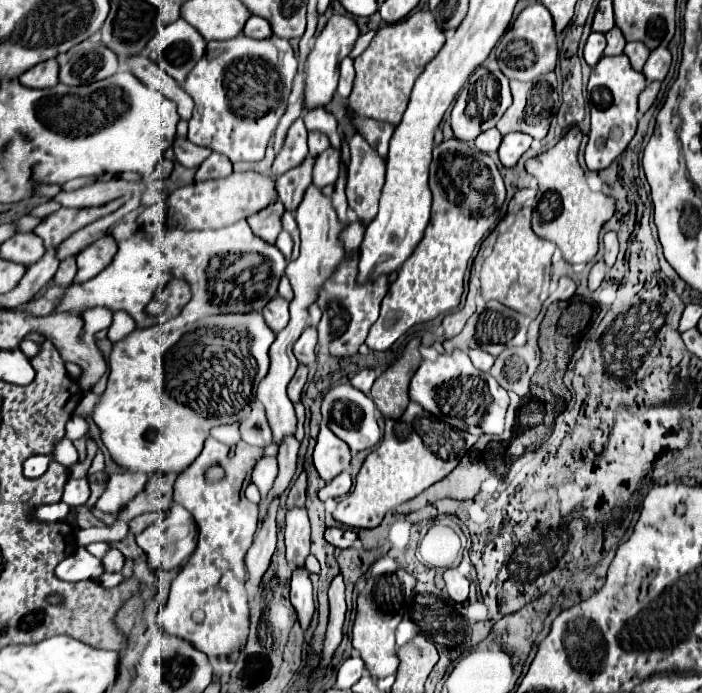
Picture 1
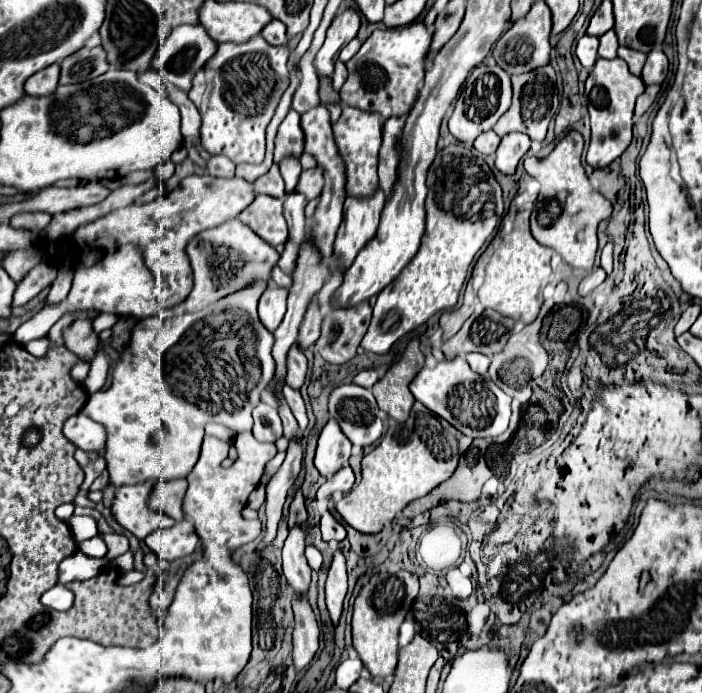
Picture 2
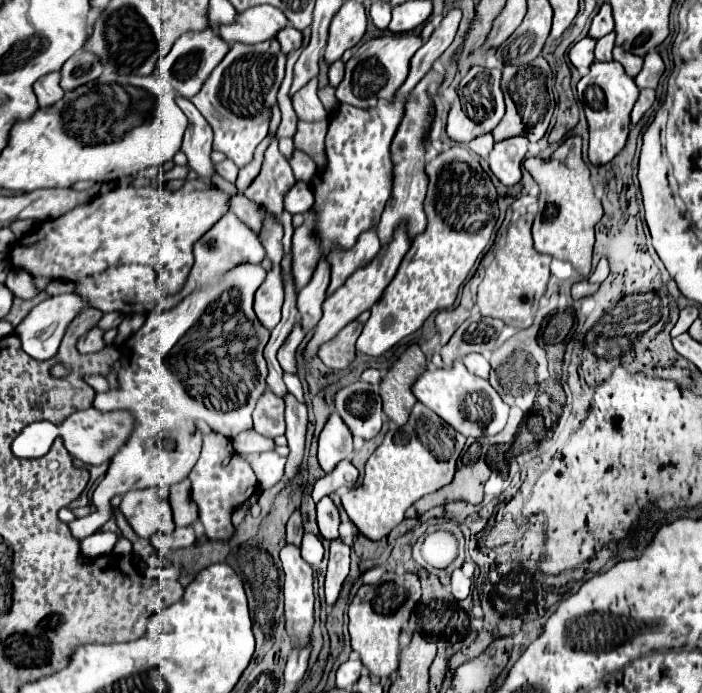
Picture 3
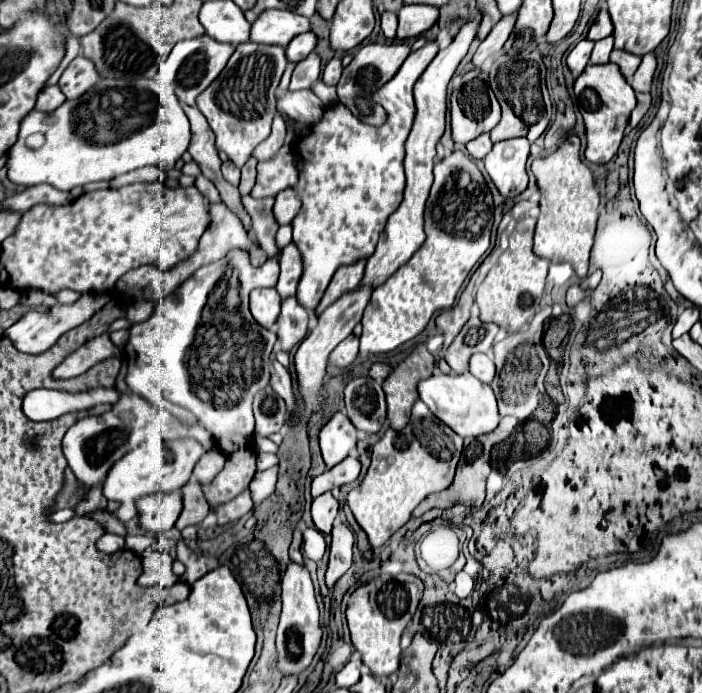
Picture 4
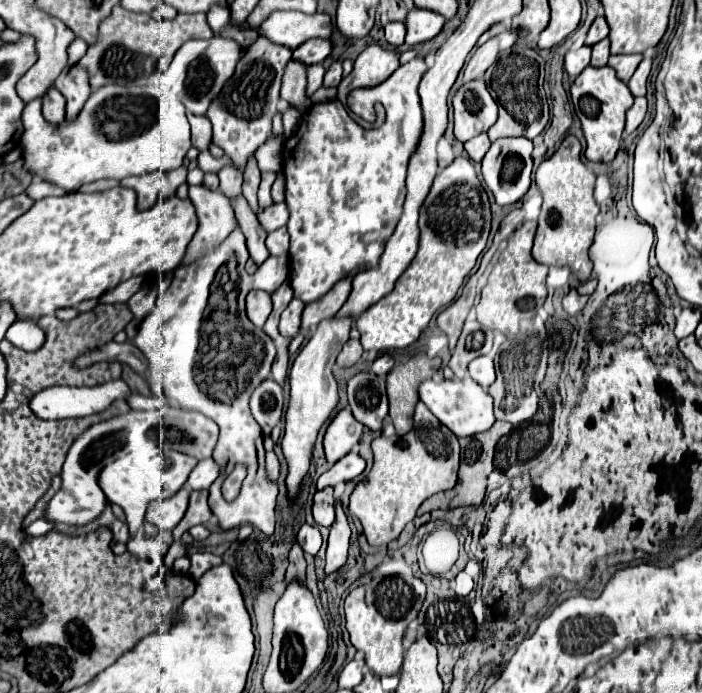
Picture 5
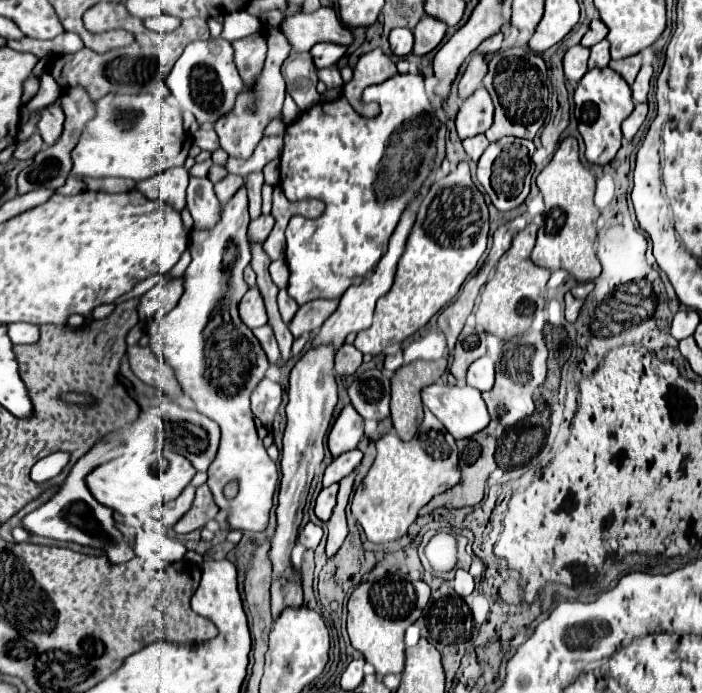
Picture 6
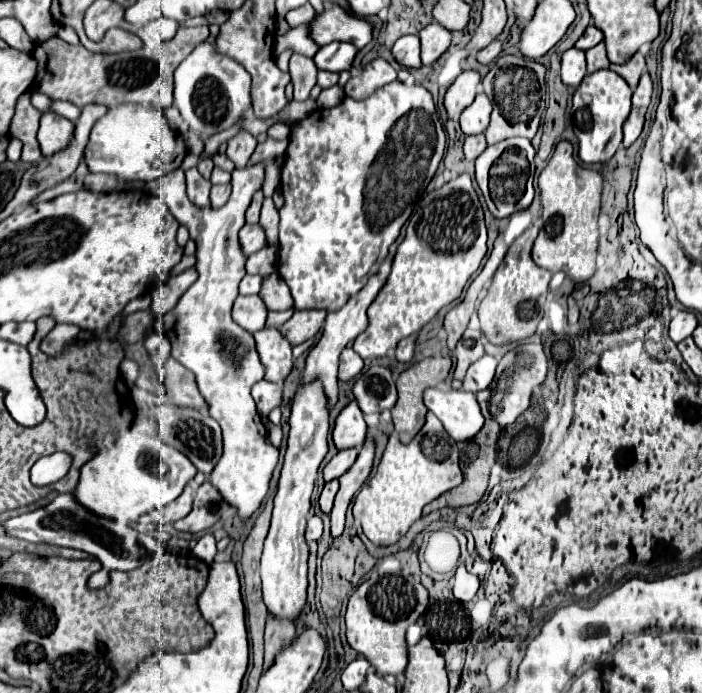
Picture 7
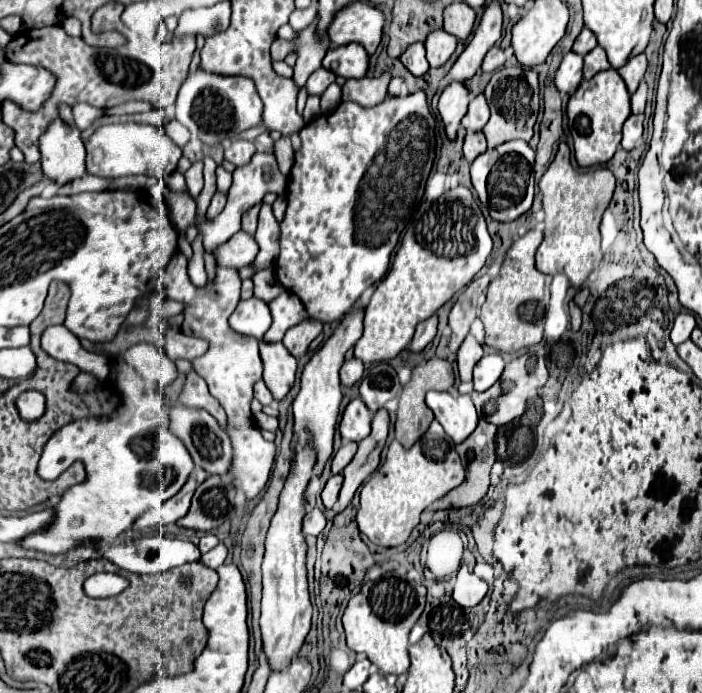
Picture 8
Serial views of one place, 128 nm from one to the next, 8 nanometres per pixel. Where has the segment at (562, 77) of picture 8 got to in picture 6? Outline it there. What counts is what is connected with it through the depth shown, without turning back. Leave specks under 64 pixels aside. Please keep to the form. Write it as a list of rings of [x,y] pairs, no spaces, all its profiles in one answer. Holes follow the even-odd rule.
[[[572,46],[564,54],[564,74],[570,82],[580,82],[580,78],[588,72],[588,54],[590,50],[584,46]]]

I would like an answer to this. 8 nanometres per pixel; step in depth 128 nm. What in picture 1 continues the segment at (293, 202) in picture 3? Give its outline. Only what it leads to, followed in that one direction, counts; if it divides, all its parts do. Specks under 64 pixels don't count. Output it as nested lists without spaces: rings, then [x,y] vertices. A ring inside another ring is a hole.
[[[334,148],[324,150],[316,158],[316,168],[312,170],[312,184],[316,184],[318,188],[334,184],[338,178],[338,166],[340,166],[340,152],[336,152]]]

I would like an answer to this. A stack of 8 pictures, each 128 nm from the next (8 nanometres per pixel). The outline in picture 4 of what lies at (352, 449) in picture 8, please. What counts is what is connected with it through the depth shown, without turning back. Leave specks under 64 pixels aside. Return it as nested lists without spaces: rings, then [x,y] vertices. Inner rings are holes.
[[[348,456],[340,464],[336,464],[334,468],[326,470],[324,474],[312,480],[312,496],[320,496],[322,492],[350,484],[358,478],[358,474],[360,474],[360,460],[354,456]]]

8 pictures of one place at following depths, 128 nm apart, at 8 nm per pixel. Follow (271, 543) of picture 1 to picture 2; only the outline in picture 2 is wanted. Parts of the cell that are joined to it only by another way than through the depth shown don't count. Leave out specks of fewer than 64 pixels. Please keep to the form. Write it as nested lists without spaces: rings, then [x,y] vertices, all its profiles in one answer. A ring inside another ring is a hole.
[[[298,436],[296,440],[292,440],[292,444],[288,444],[284,464],[280,466],[280,470],[272,476],[272,480],[266,486],[268,530],[266,530],[266,536],[260,542],[260,546],[270,544],[274,540],[274,536],[276,536],[276,528],[278,528],[278,522],[282,518],[282,506],[284,506],[288,490],[292,488],[294,480],[298,478],[298,474],[302,470],[302,458],[304,458],[304,450],[302,450],[300,436]]]

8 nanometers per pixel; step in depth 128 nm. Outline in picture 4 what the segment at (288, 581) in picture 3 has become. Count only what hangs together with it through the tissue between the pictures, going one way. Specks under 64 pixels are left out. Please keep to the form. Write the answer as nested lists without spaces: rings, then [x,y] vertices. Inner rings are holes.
[[[288,564],[288,570],[282,578],[282,614],[276,634],[276,650],[278,650],[278,670],[282,676],[302,674],[312,658],[316,656],[322,642],[322,628],[320,628],[320,612],[316,606],[314,586],[306,566]]]

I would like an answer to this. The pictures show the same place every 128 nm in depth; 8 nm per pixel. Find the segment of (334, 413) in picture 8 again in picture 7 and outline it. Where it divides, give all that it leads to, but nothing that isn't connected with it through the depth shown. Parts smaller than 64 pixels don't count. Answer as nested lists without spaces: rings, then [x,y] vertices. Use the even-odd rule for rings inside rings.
[[[372,276],[368,280],[368,284],[356,294],[352,296],[344,308],[340,308],[338,312],[330,312],[326,316],[326,324],[324,324],[324,332],[322,332],[322,338],[318,340],[318,344],[310,350],[308,358],[306,358],[306,368],[304,368],[304,376],[302,376],[302,382],[304,384],[310,384],[310,382],[320,382],[326,396],[328,396],[328,410],[334,408],[334,404],[338,402],[338,358],[342,354],[342,350],[346,348],[348,342],[356,340],[358,334],[362,334],[362,330],[368,326],[368,318],[366,318],[366,310],[368,306],[372,304],[372,300],[376,298],[376,294],[380,292],[382,288],[382,280],[376,276]]]

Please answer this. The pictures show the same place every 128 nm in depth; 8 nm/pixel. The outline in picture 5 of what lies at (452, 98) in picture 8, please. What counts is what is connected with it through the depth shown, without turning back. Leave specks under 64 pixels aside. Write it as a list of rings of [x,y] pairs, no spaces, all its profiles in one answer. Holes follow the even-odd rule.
[[[492,38],[484,46],[476,48],[476,52],[472,54],[470,62],[464,68],[464,82],[482,78],[484,72],[494,64],[496,54],[498,54],[498,38]]]

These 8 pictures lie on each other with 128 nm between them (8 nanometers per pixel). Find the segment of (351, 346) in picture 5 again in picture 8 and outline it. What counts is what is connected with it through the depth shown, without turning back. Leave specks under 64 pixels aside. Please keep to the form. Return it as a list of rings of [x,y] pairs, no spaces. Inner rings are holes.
[[[352,358],[352,360],[344,362],[344,366],[340,370],[342,386],[354,386],[356,382],[360,382],[362,372],[364,372],[364,366],[362,366],[362,362],[358,358]]]

